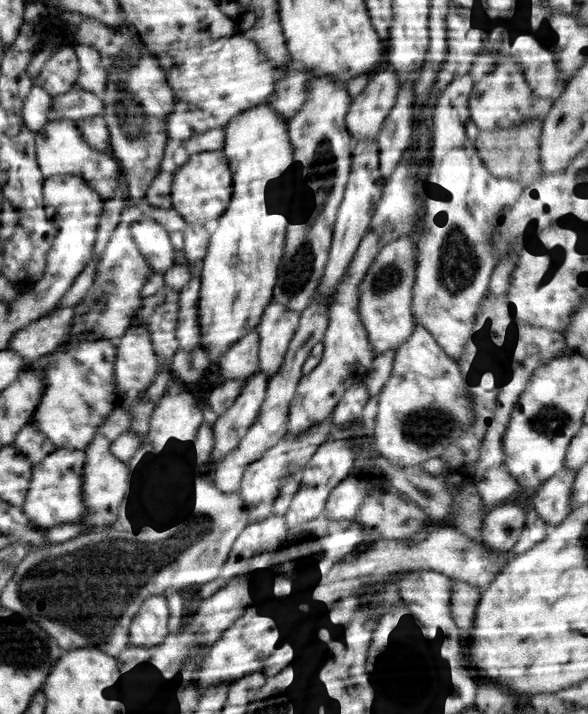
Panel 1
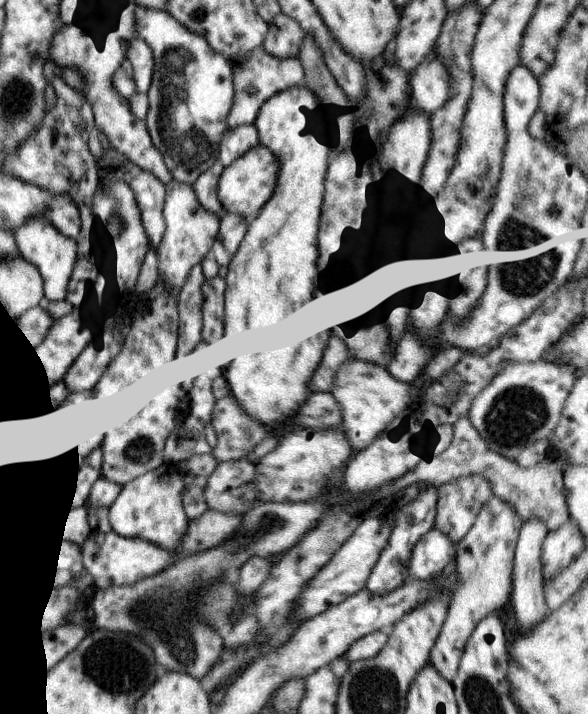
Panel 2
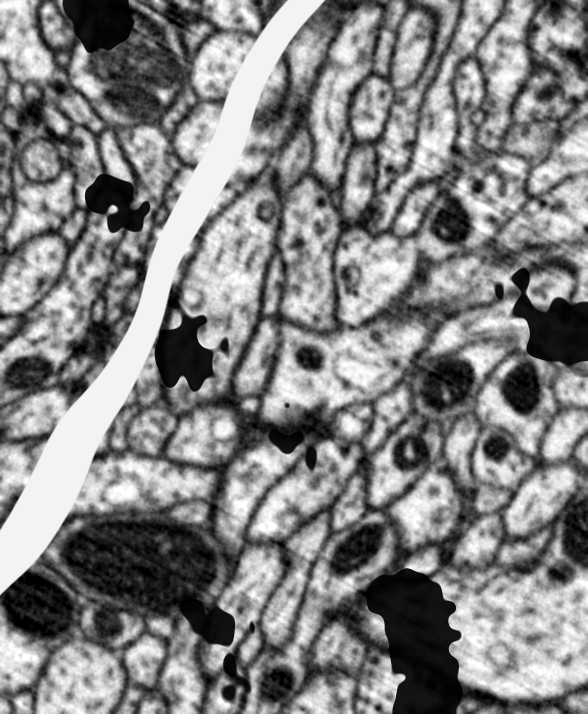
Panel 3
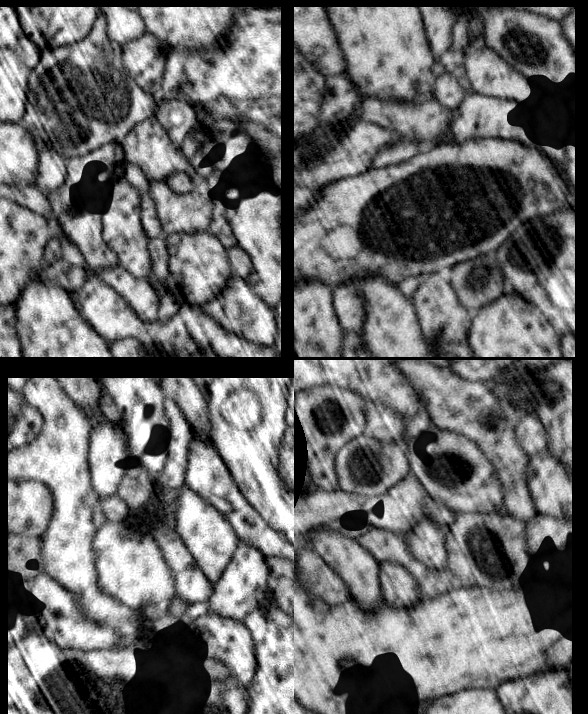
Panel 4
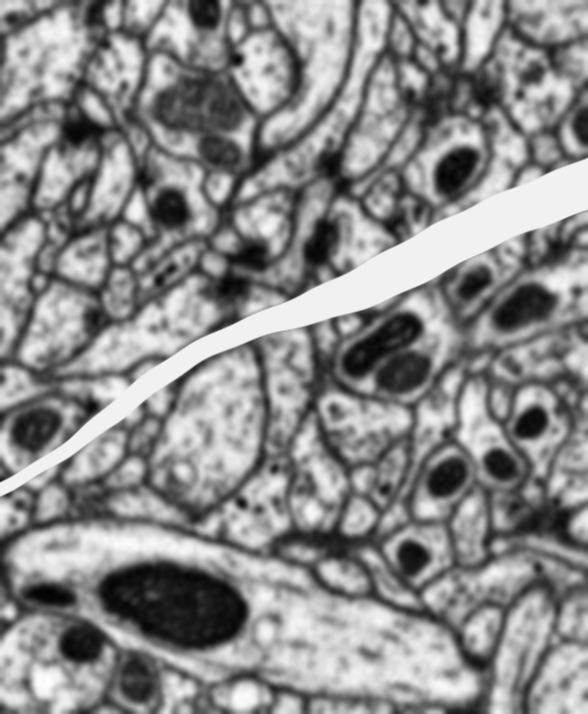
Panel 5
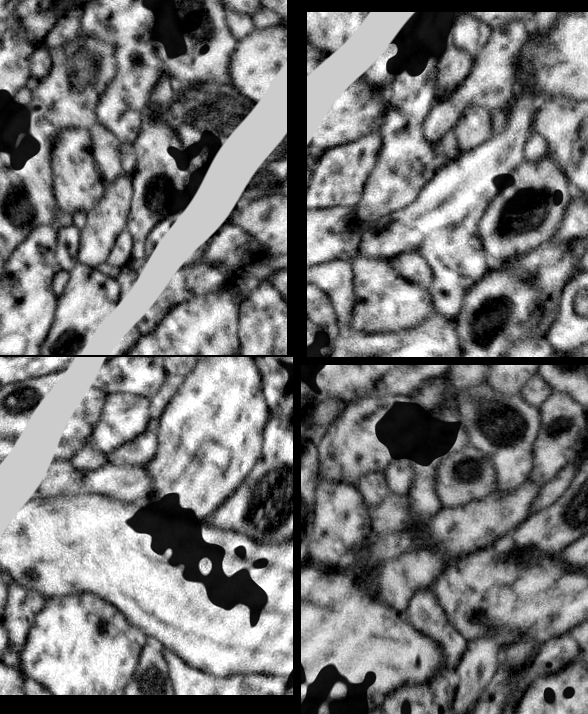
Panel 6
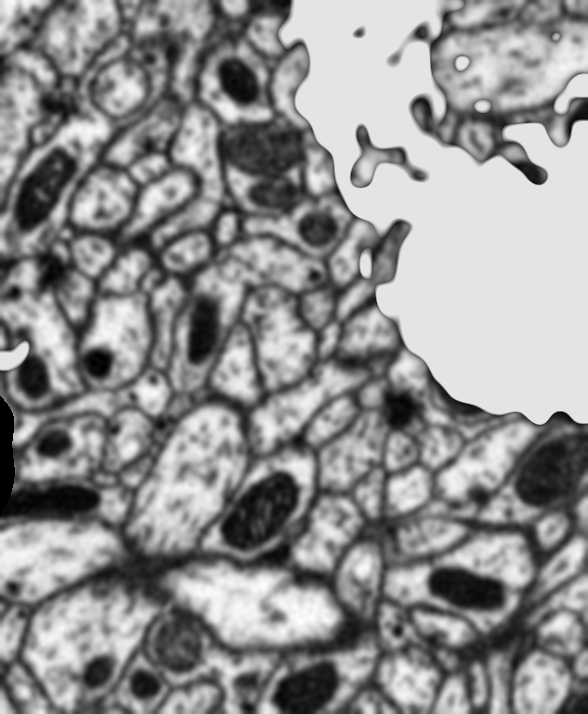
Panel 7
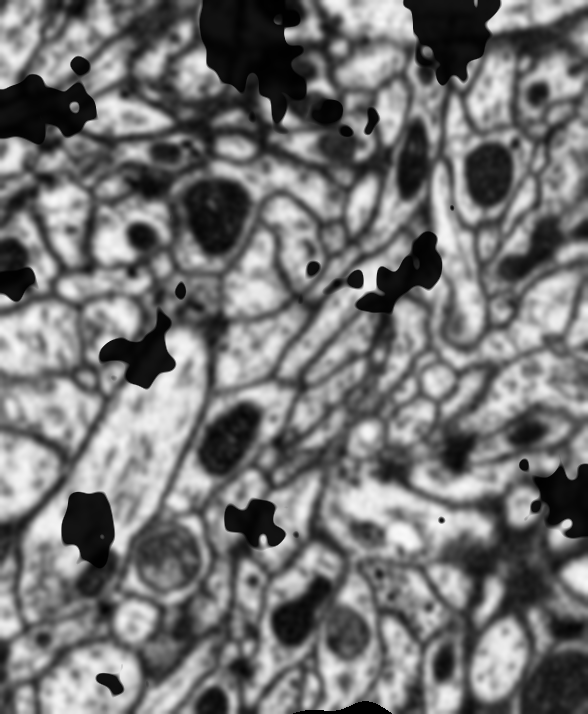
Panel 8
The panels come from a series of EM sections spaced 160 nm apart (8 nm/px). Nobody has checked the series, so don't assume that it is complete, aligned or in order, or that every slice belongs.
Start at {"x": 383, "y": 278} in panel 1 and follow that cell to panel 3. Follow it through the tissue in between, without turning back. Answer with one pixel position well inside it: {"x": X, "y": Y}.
{"x": 413, "y": 212}

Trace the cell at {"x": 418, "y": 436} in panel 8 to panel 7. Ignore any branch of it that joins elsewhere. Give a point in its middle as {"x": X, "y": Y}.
{"x": 405, "y": 493}

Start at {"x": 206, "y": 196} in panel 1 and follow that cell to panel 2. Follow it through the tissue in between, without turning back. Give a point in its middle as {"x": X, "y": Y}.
{"x": 246, "y": 186}

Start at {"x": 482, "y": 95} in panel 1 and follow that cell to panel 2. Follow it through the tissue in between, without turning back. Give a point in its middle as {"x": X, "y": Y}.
{"x": 566, "y": 95}

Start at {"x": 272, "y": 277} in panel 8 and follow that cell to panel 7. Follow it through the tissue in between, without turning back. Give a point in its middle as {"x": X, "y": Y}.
{"x": 235, "y": 375}

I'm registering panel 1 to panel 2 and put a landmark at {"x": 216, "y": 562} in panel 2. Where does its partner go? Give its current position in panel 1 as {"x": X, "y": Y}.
{"x": 145, "y": 557}

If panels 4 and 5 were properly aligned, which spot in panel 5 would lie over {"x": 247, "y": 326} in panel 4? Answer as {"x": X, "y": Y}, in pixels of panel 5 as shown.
{"x": 24, "y": 356}

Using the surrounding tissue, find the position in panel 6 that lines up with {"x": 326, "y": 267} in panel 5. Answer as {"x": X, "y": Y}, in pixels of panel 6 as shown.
{"x": 349, "y": 292}

